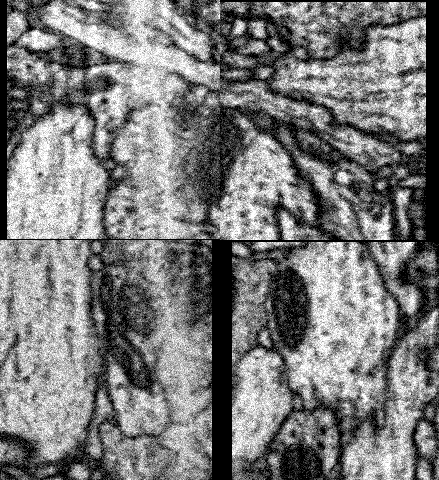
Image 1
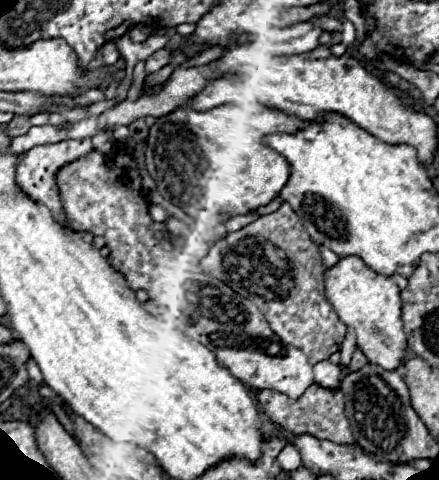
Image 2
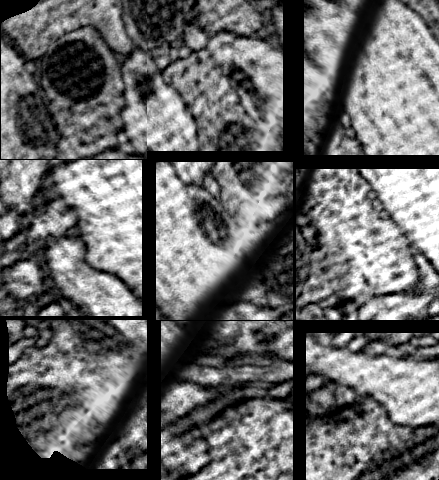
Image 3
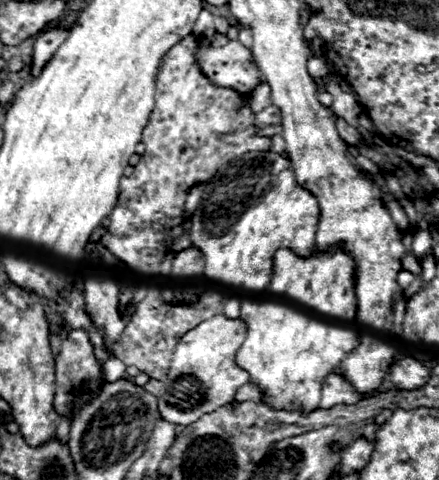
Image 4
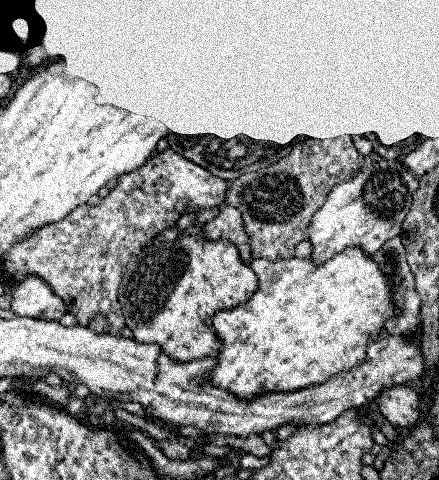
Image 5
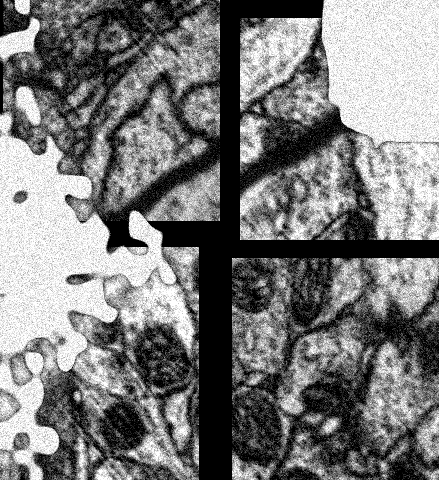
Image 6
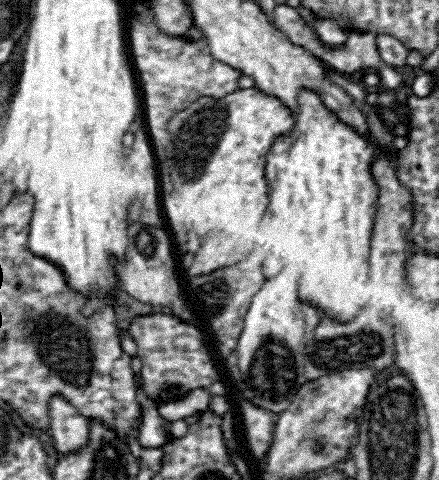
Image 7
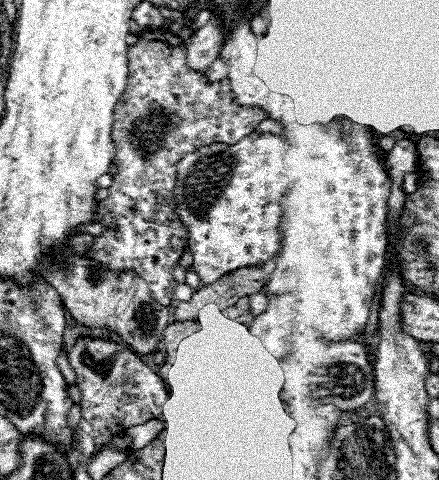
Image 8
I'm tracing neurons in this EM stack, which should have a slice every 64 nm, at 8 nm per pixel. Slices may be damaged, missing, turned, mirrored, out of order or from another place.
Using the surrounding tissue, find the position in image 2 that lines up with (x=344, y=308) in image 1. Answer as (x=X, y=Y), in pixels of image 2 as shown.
(x=372, y=187)

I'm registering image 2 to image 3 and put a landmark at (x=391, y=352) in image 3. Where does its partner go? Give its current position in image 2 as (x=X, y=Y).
(x=70, y=101)

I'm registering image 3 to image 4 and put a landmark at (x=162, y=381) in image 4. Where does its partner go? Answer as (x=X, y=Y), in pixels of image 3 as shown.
(x=162, y=71)

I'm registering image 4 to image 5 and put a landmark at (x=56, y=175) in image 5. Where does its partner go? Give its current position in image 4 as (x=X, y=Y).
(x=114, y=111)

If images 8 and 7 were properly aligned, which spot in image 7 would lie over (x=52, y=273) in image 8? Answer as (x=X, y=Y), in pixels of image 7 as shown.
(x=100, y=242)

